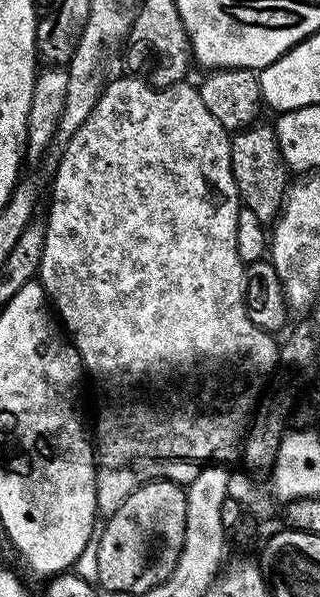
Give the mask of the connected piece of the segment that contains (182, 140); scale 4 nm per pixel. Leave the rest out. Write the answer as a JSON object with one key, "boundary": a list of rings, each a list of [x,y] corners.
{"boundary":[[[115,79],[112,83],[110,80],[85,125],[81,125],[81,129],[77,129],[62,148],[63,156],[55,167],[55,180],[51,183],[51,208],[45,218],[47,232],[37,276],[37,282],[45,289],[62,330],[81,357],[84,372],[90,378],[92,375],[107,394],[107,404],[99,415],[99,424],[93,427],[97,505],[98,514],[103,517],[110,517],[123,504],[125,497],[150,480],[164,478],[180,485],[191,483],[204,464],[214,460],[211,458],[222,447],[240,438],[245,416],[253,407],[253,399],[247,394],[258,385],[259,379],[266,380],[279,366],[276,336],[253,325],[247,312],[247,268],[237,253],[237,217],[241,204],[231,168],[231,135],[221,121],[205,109],[198,86],[191,84],[190,87],[190,82],[184,81],[156,87],[143,79]]]}

